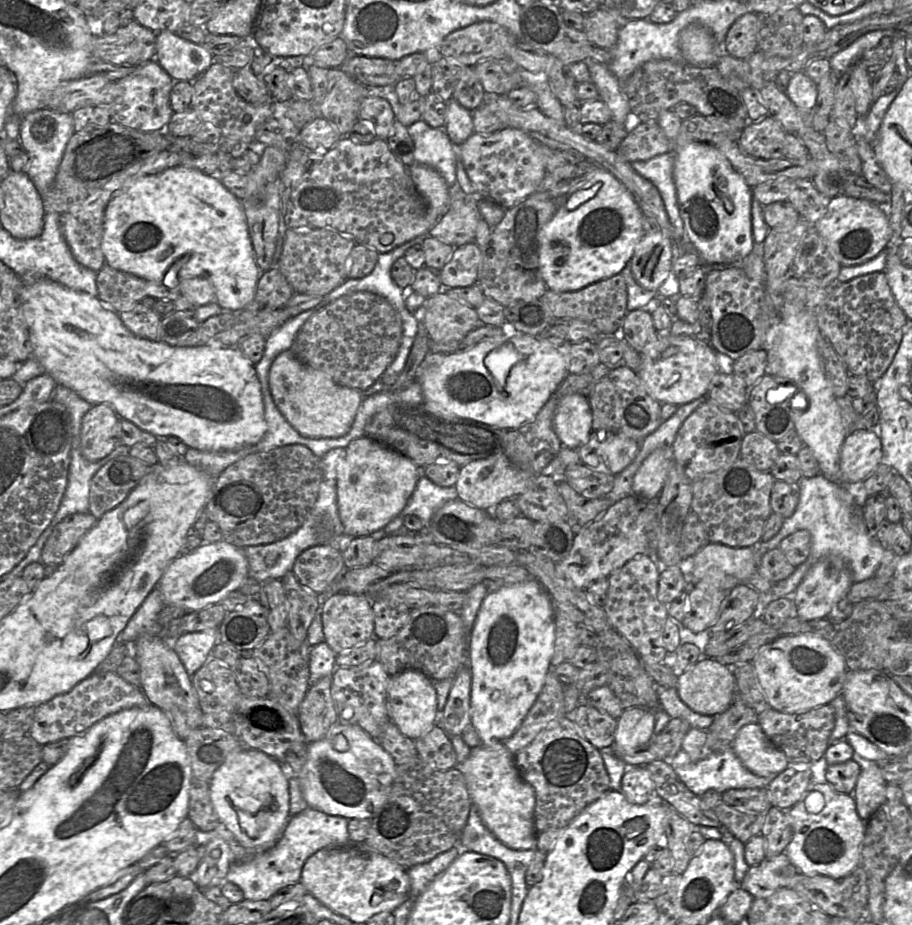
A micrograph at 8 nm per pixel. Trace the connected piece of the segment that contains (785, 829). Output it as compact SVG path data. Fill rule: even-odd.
M771 806L764 814L761 835L765 839L766 856L776 856L785 852L793 837L793 829L785 811Z

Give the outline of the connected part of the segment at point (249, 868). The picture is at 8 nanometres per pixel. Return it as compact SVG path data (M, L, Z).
M310 808L290 816L281 838L273 848L254 853L245 860L230 865L225 881L237 885L243 892L244 900L269 900L280 889L300 881L304 863L315 852L351 843L347 818L328 815L315 809L310 812Z

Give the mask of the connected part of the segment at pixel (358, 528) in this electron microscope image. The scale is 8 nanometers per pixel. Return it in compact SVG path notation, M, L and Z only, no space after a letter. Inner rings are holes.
M374 439L351 441L337 472L337 507L343 535L364 537L382 530L404 509L420 475L413 461Z

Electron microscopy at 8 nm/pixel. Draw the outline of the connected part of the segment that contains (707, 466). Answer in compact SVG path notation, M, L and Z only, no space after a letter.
M708 399L696 408L679 428L671 446L673 461L693 483L707 473L730 465L740 457L745 434L737 413L724 410Z

